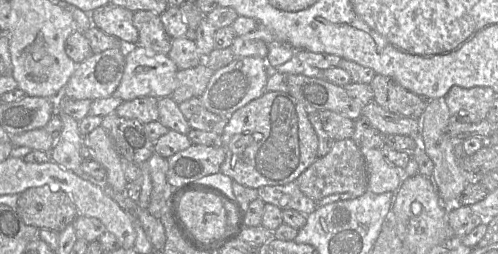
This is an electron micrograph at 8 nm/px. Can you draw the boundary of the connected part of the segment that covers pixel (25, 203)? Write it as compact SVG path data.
M48 186L32 187L19 194L16 211L26 225L57 233L61 233L78 217L77 208L70 196L63 191L52 192Z

